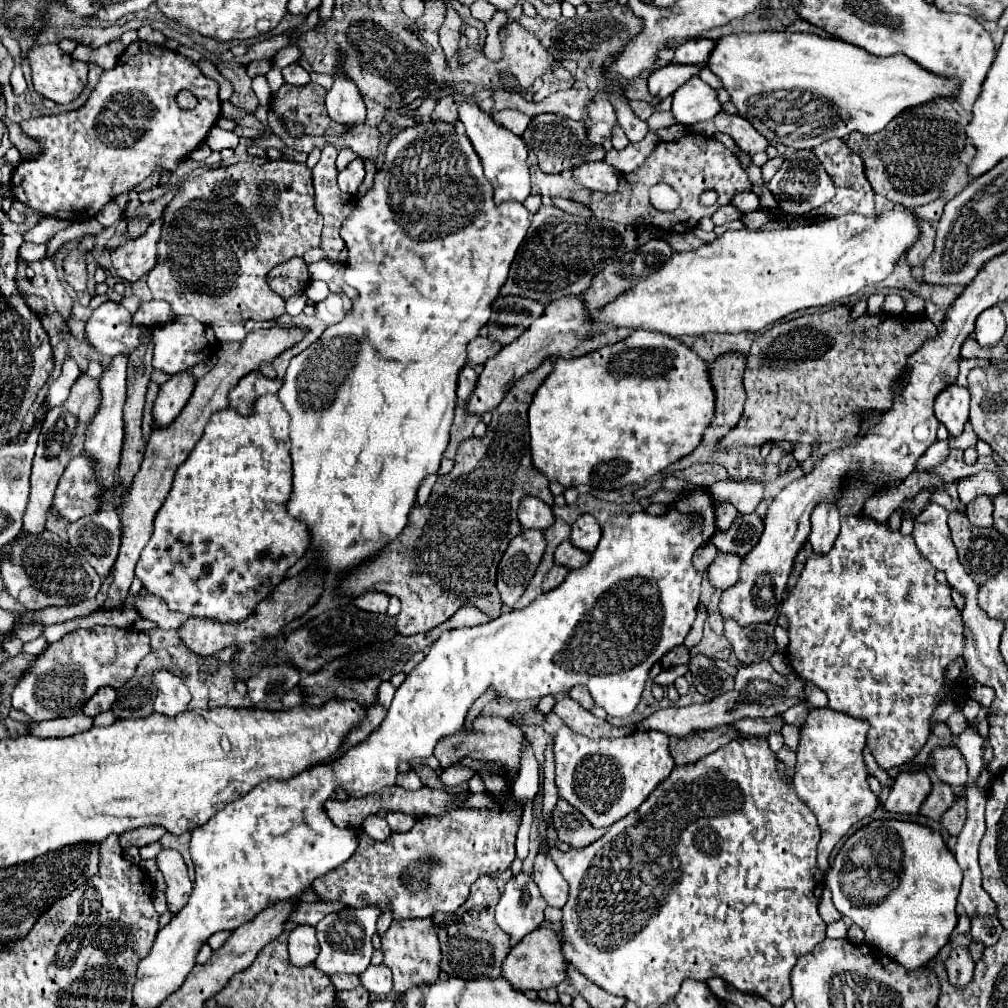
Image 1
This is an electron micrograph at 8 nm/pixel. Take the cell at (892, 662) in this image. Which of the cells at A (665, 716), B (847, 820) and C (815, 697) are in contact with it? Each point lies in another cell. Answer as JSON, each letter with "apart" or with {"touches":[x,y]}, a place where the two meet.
{"A":{"touches":[799,676]},"B":{"touches":[855,718]},"C":{"touches":[820,689]}}

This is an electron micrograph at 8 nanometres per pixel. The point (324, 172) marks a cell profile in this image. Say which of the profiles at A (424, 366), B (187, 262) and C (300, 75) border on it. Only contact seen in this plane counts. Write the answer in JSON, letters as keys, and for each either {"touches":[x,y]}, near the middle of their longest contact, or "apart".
{"A":{"touches":[344,220]},"B":{"touches":[315,208]},"C":"apart"}

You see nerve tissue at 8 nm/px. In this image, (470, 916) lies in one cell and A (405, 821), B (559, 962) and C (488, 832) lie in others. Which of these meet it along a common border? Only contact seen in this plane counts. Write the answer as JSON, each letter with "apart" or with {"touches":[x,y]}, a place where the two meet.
{"A":"apart","B":{"touches":[504,960]},"C":{"touches":[467,897]}}

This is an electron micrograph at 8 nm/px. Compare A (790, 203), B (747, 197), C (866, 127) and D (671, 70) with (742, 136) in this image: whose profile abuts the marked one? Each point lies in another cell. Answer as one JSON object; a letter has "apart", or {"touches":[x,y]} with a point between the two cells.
{"A":"apart","B":"apart","C":{"touches":[754,127]},"D":"apart"}

